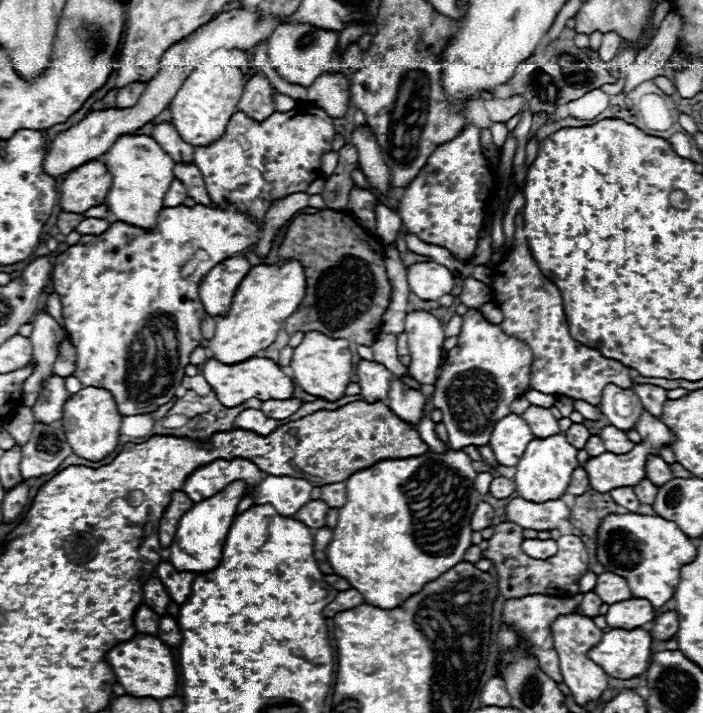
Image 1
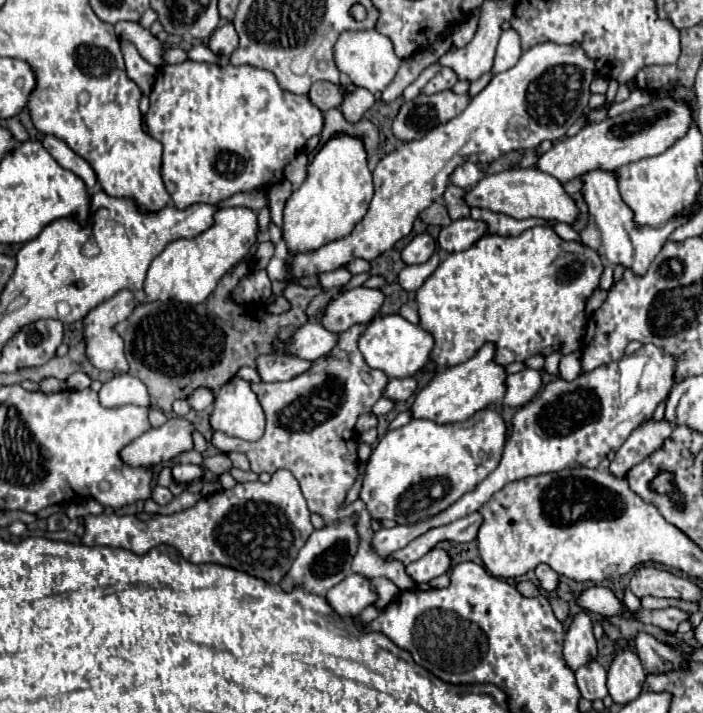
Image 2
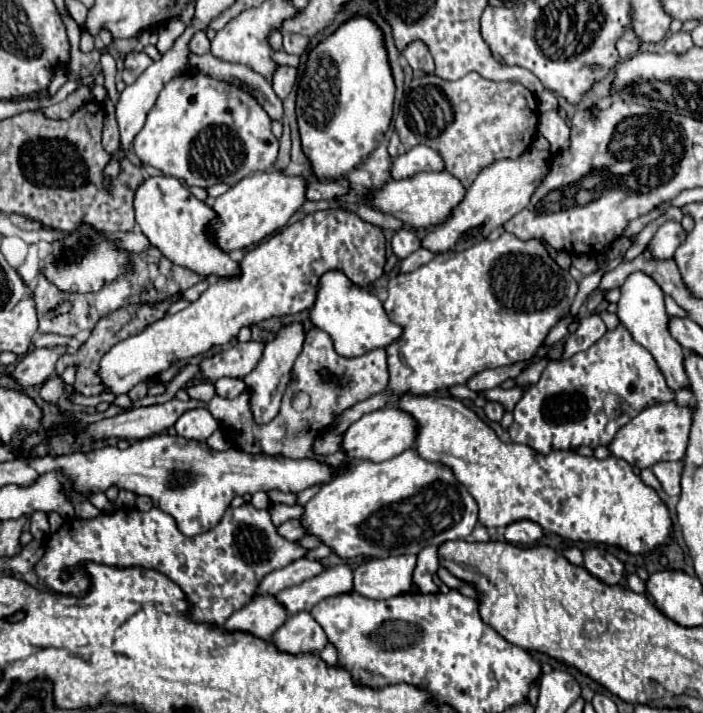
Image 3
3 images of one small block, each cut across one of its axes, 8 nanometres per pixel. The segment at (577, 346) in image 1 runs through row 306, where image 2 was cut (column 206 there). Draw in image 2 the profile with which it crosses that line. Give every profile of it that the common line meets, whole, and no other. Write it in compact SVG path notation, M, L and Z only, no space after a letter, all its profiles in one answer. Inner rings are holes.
M276 470L268 484L262 482L238 482L232 490L216 492L208 498L198 500L192 508L176 512L176 514L156 514L150 520L138 520L136 516L118 516L118 514L90 514L84 518L84 546L112 546L124 548L134 554L146 554L152 546L168 544L180 552L180 556L192 564L220 564L250 576L256 576L268 584L278 584L290 570L292 562L298 556L298 550L306 544L308 536L314 532L310 524L310 510L302 496L300 484L290 470Z

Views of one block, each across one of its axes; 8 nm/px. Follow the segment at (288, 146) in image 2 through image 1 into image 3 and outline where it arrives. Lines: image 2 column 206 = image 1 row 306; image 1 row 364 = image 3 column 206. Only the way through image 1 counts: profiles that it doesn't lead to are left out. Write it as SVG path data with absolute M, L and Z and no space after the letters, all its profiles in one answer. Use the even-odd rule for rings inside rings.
M186 72L172 78L172 82L164 86L156 104L146 116L144 128L134 138L132 148L144 164L158 168L166 176L174 176L188 186L208 188L222 182L236 184L254 172L264 172L272 168L278 156L278 140L270 130L270 122L270 116L256 102L256 98L252 98L238 86L212 80L210 76L198 72Z

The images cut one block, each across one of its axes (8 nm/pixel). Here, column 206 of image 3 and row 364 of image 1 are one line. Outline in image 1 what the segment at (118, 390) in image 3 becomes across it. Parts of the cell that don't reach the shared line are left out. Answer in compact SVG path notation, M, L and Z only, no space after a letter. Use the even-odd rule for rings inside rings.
M316 330L308 332L304 334L302 344L294 348L290 370L292 370L292 378L304 392L334 402L344 396L344 388L350 384L352 354L348 342L342 338L330 338L326 334L318 334Z

